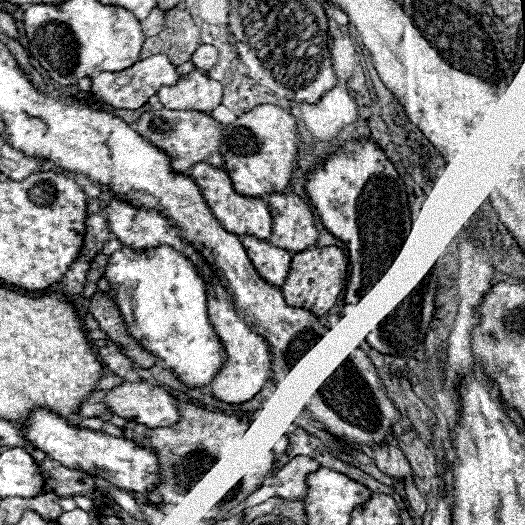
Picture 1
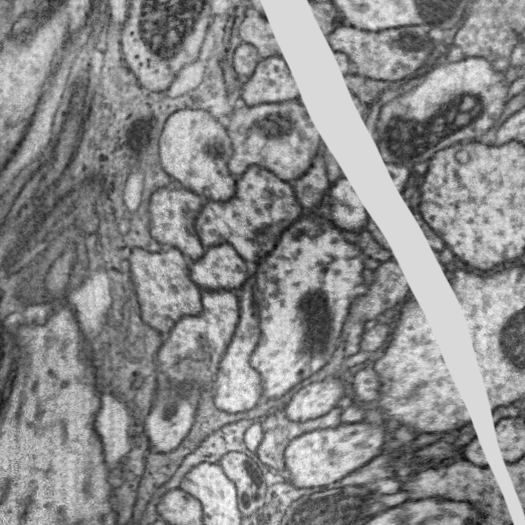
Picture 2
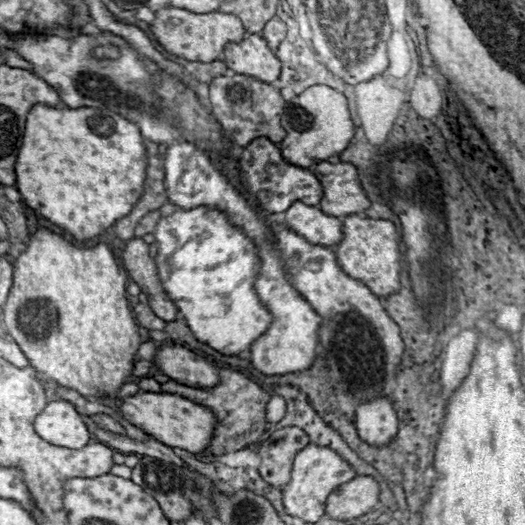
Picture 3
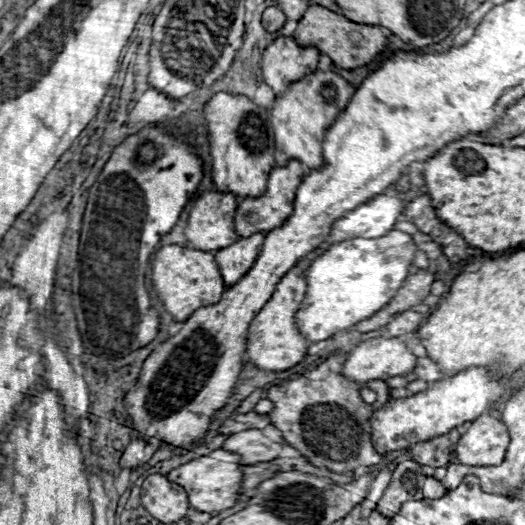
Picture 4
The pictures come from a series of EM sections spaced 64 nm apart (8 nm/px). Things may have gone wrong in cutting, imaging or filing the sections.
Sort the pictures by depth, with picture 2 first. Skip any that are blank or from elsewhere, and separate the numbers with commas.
2, 3, 1, 4

